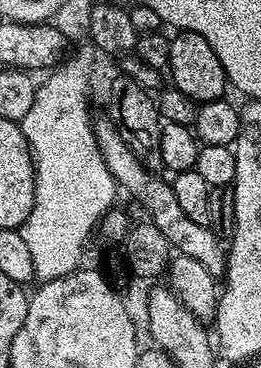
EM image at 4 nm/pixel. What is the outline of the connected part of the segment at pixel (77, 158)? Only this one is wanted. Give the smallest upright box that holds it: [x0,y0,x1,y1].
[18,54,118,283]

